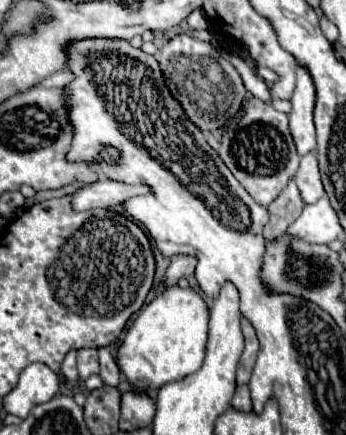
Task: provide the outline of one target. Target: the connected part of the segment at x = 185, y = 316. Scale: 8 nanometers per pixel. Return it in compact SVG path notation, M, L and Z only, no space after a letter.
M171 260L165 272L165 292L153 298L147 306L139 310L139 316L127 328L125 340L117 352L117 364L125 378L135 384L149 384L153 388L161 388L169 382L181 380L193 372L197 372L205 358L205 342L207 342L207 322L209 308L205 298L191 290L175 286L179 278L189 278L195 270L195 260Z

